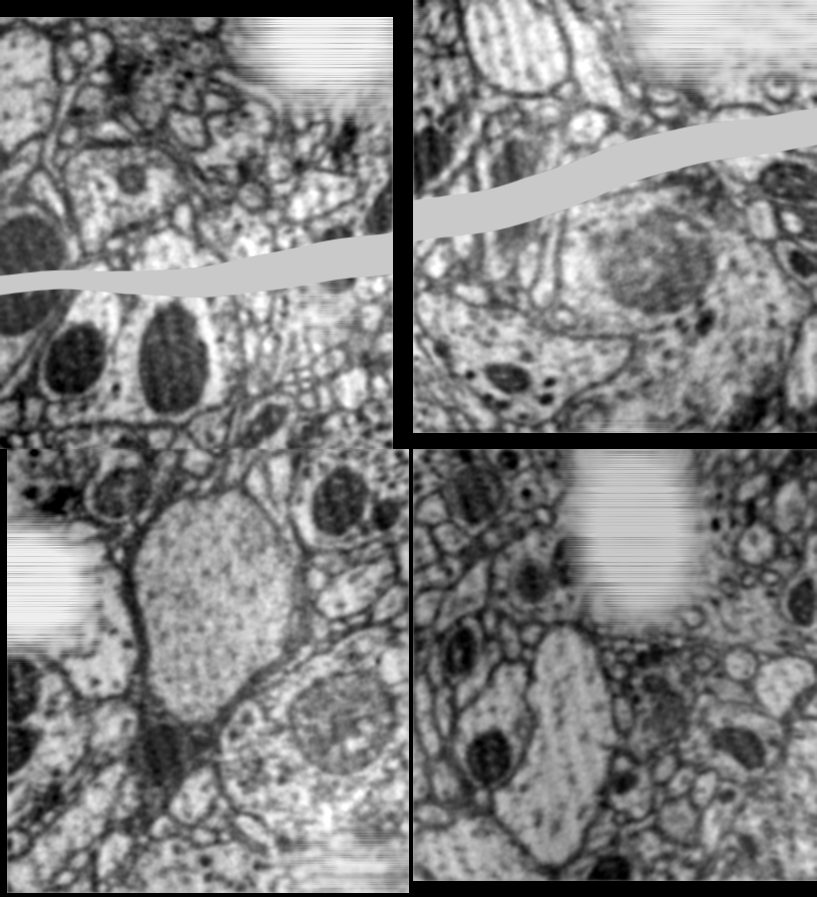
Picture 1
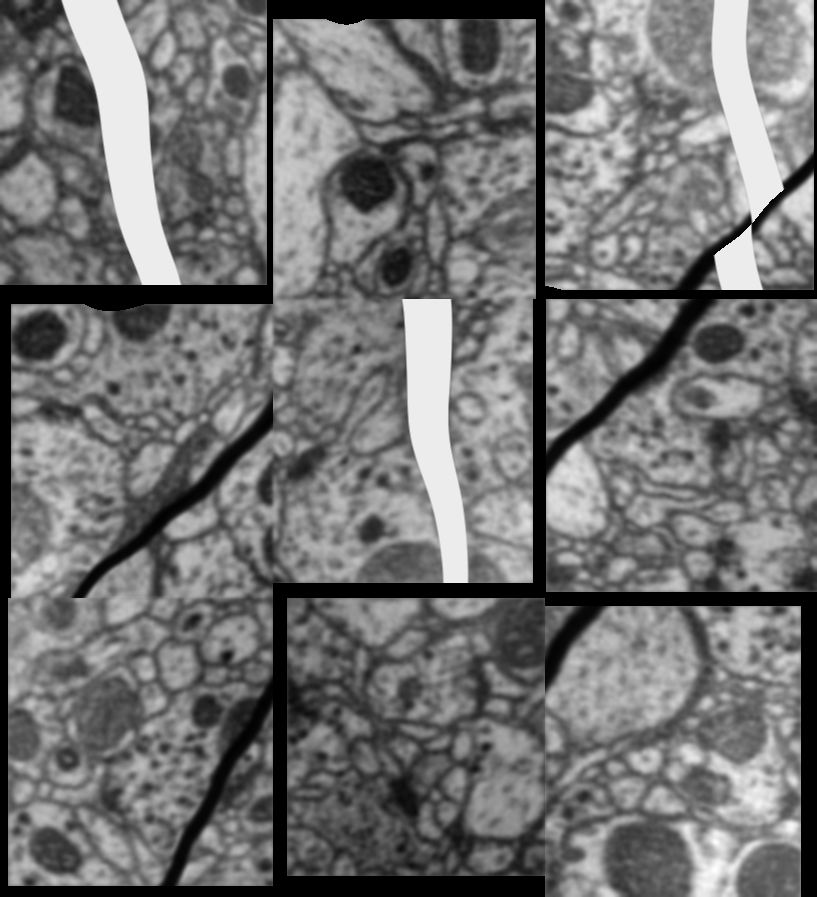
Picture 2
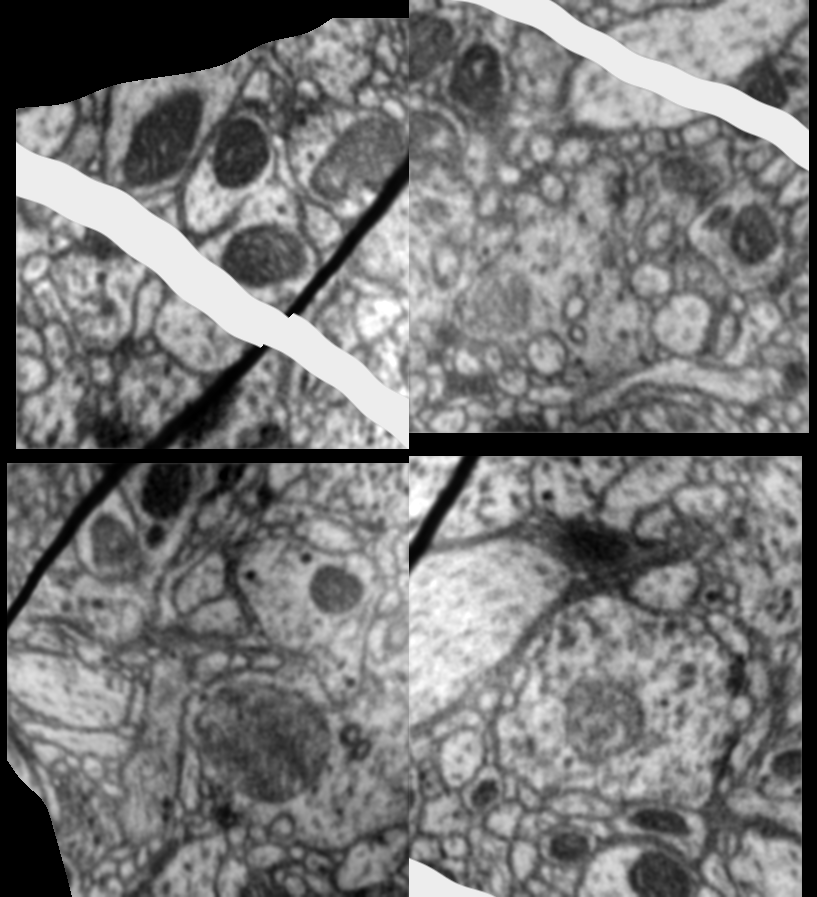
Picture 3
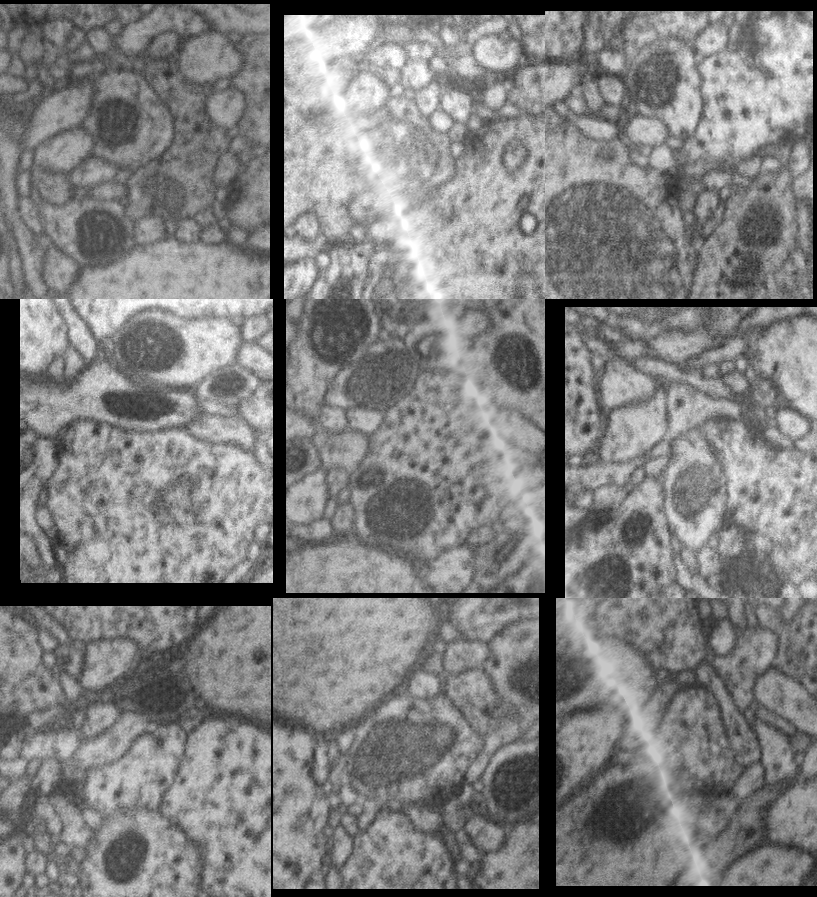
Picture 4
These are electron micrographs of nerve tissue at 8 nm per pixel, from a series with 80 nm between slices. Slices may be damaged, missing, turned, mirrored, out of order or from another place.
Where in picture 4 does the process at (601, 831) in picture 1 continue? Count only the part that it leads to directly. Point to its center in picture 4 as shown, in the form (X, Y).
(59, 271)

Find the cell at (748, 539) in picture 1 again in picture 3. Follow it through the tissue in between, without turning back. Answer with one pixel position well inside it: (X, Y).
(546, 353)

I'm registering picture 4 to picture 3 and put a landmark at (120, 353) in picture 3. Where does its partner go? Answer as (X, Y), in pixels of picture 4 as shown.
(683, 678)

